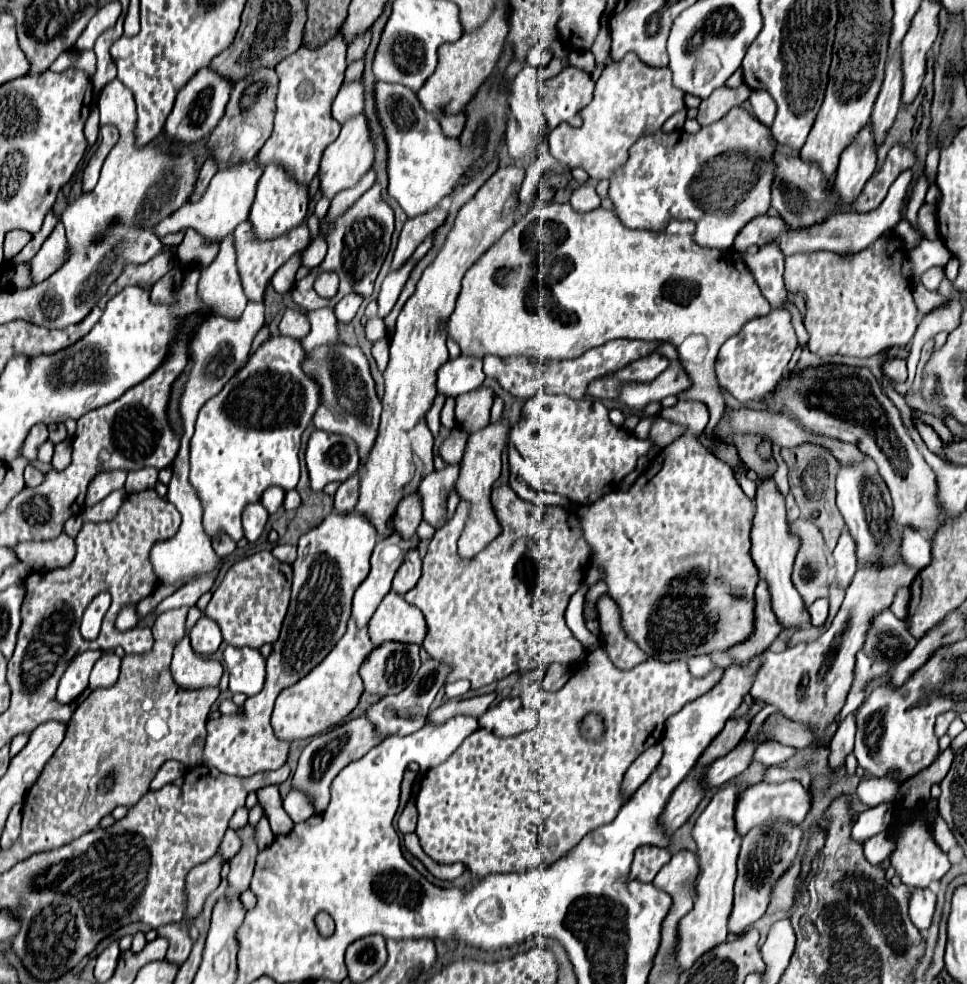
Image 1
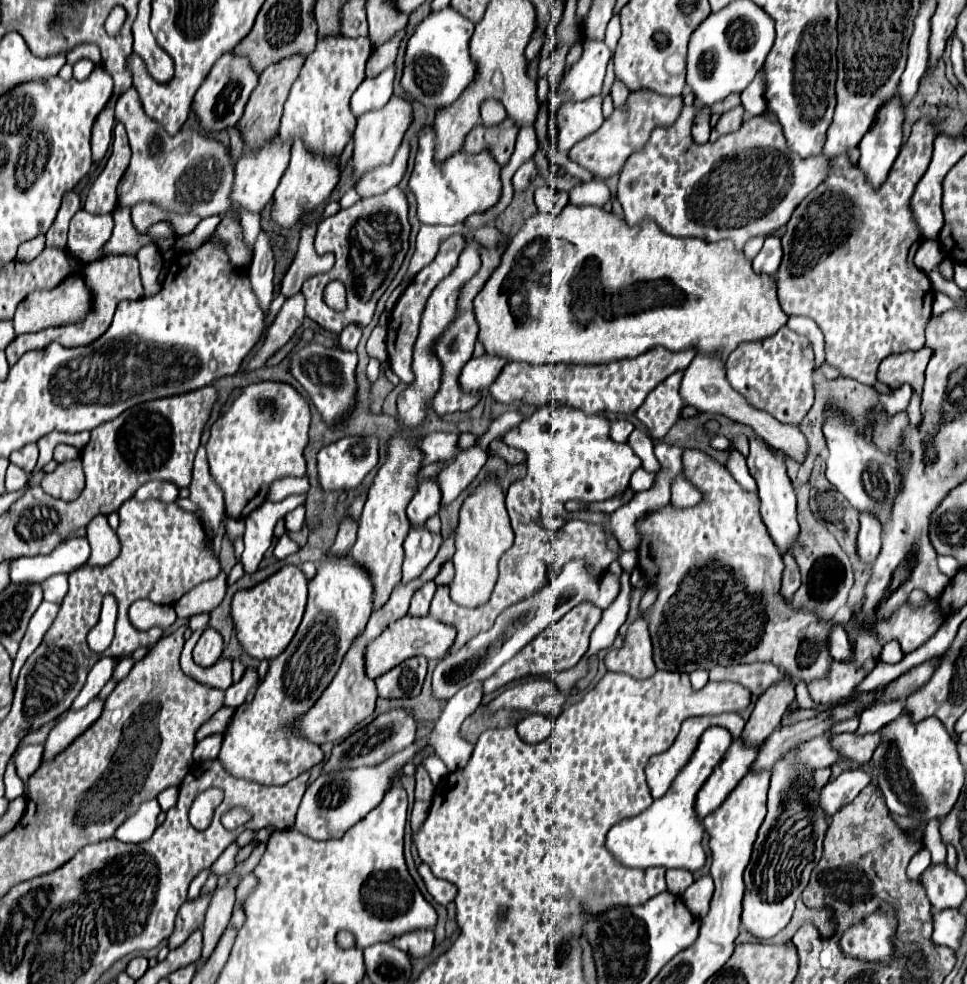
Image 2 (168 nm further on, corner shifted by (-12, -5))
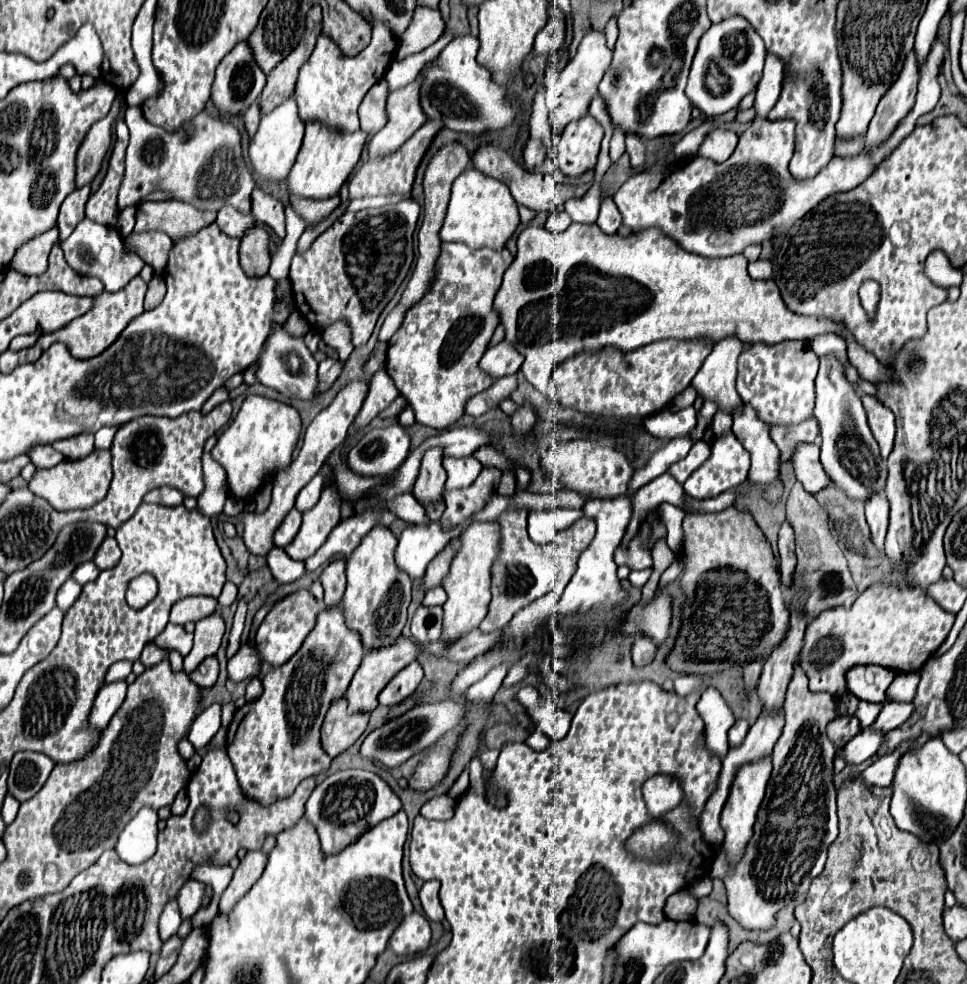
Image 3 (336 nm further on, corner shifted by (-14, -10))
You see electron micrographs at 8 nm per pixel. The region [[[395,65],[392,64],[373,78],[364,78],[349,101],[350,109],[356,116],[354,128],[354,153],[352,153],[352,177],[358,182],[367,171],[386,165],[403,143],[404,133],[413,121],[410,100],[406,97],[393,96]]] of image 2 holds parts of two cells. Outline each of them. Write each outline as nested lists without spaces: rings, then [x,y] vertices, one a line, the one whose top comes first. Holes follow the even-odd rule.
[[[392,64],[373,78],[364,78],[349,101],[353,115],[359,117],[367,111],[381,109],[393,97],[395,65]]]
[[[393,96],[384,107],[367,111],[357,117],[354,128],[354,153],[352,153],[352,177],[358,182],[367,171],[375,167],[386,165],[394,158],[394,154],[403,143],[404,133],[413,121],[410,100],[406,97]]]

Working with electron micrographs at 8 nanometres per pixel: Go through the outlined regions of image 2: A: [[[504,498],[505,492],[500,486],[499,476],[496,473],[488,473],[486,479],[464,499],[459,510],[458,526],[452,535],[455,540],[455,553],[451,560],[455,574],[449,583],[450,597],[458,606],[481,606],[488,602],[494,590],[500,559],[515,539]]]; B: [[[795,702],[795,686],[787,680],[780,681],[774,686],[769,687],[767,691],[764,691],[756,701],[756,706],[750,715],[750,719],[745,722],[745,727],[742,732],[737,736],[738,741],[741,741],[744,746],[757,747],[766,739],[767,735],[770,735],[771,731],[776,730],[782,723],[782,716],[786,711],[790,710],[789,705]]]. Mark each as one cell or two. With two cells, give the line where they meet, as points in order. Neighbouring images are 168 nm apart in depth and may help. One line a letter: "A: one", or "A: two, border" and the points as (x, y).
A: one
B: one

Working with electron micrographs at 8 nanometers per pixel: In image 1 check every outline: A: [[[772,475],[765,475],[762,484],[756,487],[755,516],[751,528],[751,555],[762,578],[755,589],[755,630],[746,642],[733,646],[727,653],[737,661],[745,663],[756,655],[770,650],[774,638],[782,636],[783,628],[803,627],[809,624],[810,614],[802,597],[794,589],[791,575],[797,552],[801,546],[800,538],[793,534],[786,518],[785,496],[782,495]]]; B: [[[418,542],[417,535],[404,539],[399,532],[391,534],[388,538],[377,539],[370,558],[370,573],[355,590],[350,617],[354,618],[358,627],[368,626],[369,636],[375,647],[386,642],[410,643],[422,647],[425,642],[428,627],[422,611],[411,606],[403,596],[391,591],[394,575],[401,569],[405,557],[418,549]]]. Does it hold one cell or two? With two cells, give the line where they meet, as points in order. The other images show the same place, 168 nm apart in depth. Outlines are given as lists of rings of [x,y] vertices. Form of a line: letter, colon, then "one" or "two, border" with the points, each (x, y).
A: two, border (762, 577), (767, 584), (771, 608), (783, 627)
B: two, border (390, 590), (373, 611), (367, 621), (367, 625)

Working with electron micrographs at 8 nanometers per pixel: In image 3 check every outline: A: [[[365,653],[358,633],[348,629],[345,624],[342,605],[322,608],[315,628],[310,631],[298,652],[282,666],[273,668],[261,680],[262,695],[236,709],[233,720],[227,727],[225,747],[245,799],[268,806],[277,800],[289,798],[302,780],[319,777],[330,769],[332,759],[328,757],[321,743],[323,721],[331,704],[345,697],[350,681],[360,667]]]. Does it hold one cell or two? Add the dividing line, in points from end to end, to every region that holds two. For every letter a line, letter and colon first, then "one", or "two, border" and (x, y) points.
A: one

